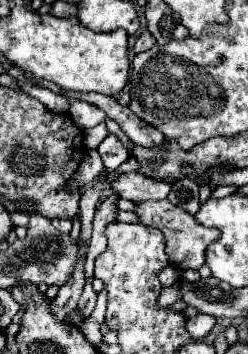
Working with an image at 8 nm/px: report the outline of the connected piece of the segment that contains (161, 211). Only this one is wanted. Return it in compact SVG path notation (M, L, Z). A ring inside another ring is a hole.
M163 199L163 201L141 201L141 203L135 205L133 213L139 217L141 225L157 227L163 233L165 253L167 253L169 263L183 269L183 271L187 271L187 269L199 271L205 265L205 249L219 237L219 233L215 229L199 225L193 215L185 213L183 209L169 203L167 199Z

